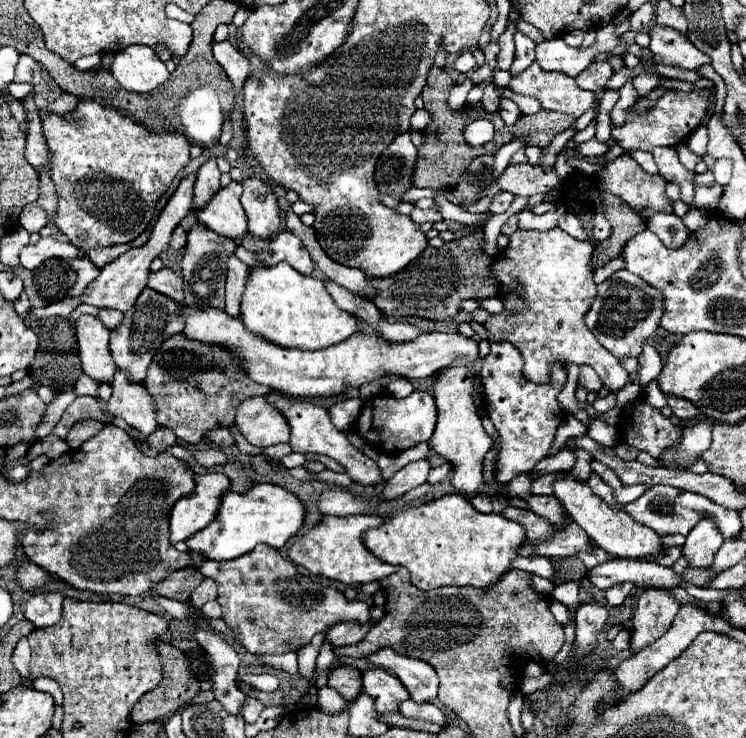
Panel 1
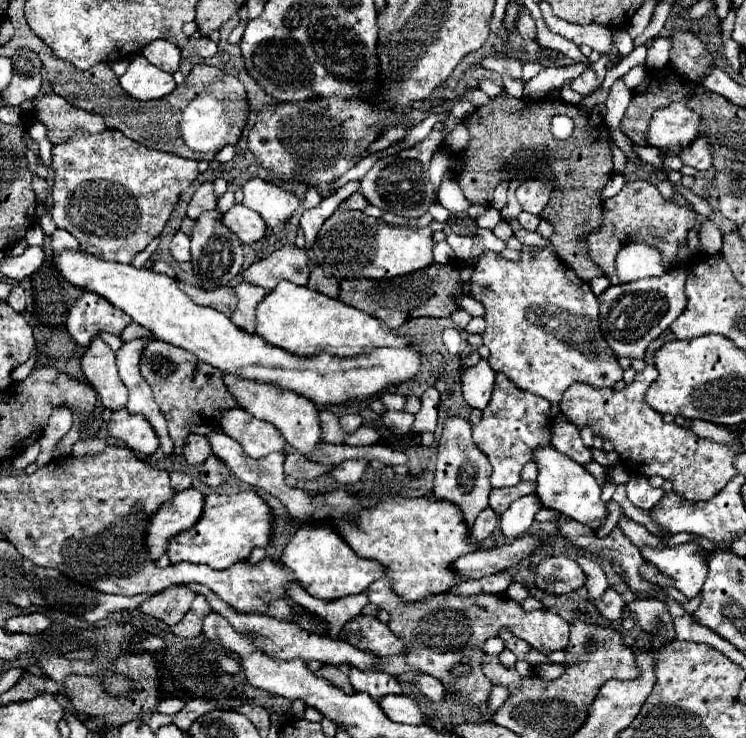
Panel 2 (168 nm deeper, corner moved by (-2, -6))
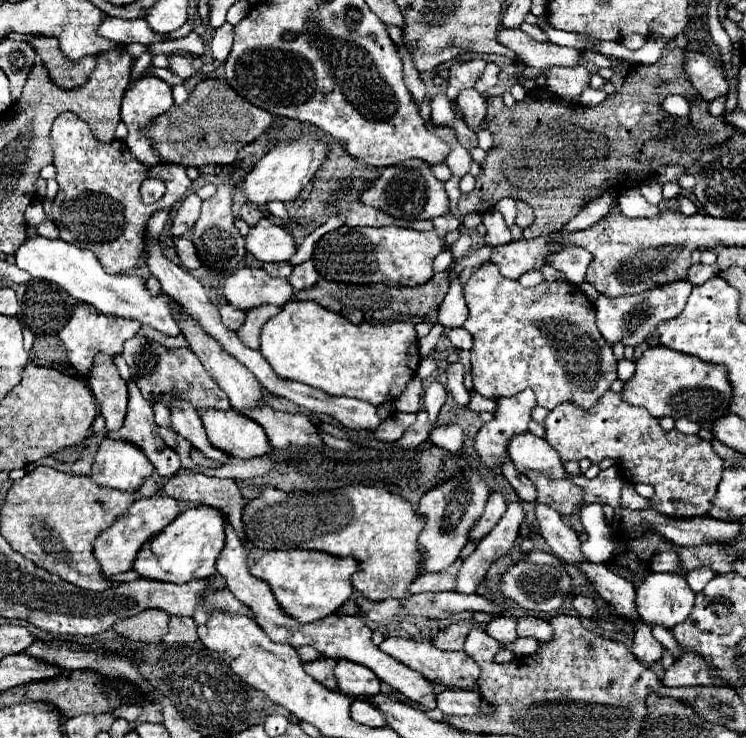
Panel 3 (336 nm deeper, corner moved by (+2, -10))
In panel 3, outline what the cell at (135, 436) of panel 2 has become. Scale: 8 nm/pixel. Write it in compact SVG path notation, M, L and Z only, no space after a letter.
M103 438L95 456L93 472L97 484L117 490L137 490L145 476L153 474L153 466L139 446L129 440Z

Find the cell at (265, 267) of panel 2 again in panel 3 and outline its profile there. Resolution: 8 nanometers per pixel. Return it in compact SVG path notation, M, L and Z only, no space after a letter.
M241 268L233 272L221 282L221 290L227 302L241 310L261 304L283 306L295 296L287 278L273 278L263 268Z

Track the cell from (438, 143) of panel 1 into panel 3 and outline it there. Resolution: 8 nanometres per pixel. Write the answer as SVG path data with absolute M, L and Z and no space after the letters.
M671 42L655 64L631 66L621 91L609 94L605 102L593 108L587 108L581 104L575 104L575 106L567 104L559 96L547 94L547 90L543 88L535 88L533 92L525 96L525 100L517 102L513 108L507 108L499 96L487 98L485 120L487 120L487 130L493 134L493 148L487 152L487 158L481 164L481 172L477 176L475 188L469 194L461 194L457 202L459 212L463 216L471 212L487 212L497 204L499 198L505 198L505 196L519 198L531 204L531 208L535 210L535 222L531 224L531 238L537 238L547 232L561 230L563 224L567 224L573 216L577 216L579 210L589 200L601 196L609 188L613 176L619 170L625 170L631 176L639 172L643 176L653 176L657 168L663 164L679 164L683 168L691 168L693 164L697 164L703 152L713 150L715 144L723 144L729 140L727 134L723 134L727 132L727 122L723 120L723 116L719 116L719 122L691 122L691 120L701 120L697 118L699 116L697 110L703 110L703 112L709 110L709 106L705 106L701 98L695 98L691 102L691 108L695 114L687 116L689 122L677 122L675 132L671 132L669 138L663 136L663 132L659 130L659 122L653 122L653 104L659 106L665 96L673 94L673 84L687 84L689 80L685 76L683 62L675 58L683 58L683 48Z

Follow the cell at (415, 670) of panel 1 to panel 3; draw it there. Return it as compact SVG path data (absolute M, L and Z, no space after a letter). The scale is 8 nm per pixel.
M441 690L435 694L437 708L449 716L469 716L489 712L483 698L475 690Z

